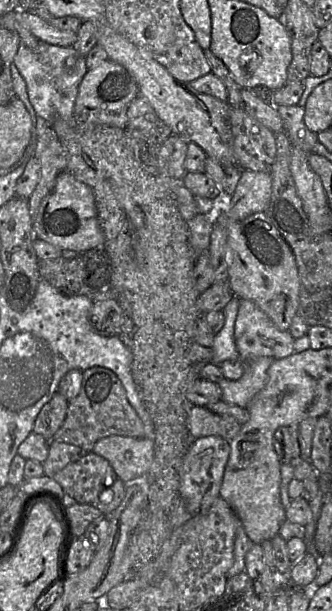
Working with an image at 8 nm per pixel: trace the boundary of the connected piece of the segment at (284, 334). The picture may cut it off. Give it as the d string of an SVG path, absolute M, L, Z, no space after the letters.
M239 300L239 307L234 327L234 337L239 353L239 360L226 360L218 365L224 378L229 380L238 380L242 377L244 373L244 362L248 360L262 356L280 359L295 353L295 339L289 330L280 330L273 321L250 300Z

